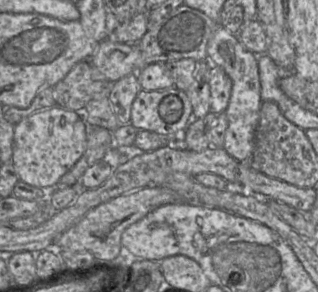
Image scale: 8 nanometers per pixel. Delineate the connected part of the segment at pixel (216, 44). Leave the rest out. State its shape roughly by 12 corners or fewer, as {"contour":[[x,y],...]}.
{"contour":[[219,26],[207,58],[232,80],[223,148],[253,152],[262,104],[256,55]]}

